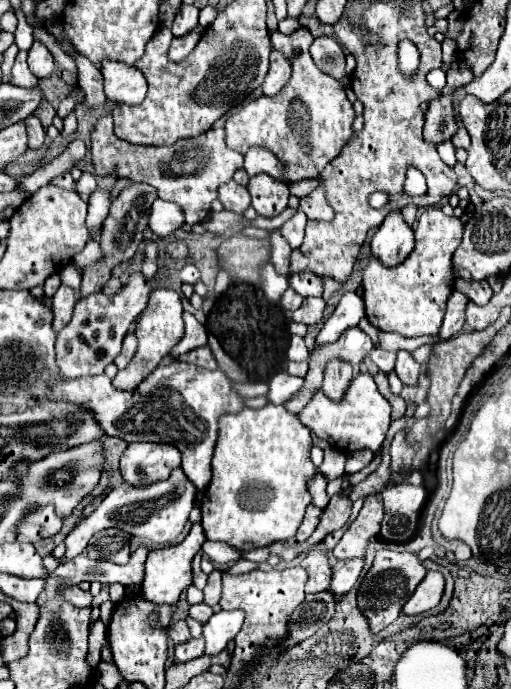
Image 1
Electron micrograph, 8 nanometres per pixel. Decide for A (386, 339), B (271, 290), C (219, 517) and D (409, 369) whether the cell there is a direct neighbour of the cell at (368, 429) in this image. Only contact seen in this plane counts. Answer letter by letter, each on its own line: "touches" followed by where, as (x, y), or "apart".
A: apart
B: apart
C: touches (304, 423)
D: apart

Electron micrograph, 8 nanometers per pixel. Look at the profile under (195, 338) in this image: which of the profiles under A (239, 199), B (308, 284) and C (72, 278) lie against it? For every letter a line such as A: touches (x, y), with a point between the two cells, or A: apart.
A: apart
B: apart
C: apart

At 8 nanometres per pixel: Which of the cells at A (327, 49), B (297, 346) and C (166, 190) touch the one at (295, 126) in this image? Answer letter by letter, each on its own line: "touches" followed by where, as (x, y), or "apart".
A: touches (318, 67)
B: apart
C: touches (227, 144)

